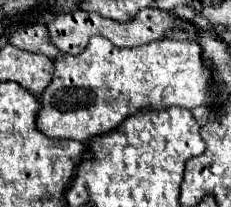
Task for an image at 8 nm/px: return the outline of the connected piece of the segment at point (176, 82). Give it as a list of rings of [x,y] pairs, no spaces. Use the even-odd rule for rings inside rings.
[[[94,36],[78,56],[54,58],[54,76],[40,94],[42,108],[36,126],[48,138],[88,142],[92,136],[114,130],[140,108],[196,108],[206,104],[210,70],[202,64],[202,48],[194,40],[156,40],[140,48],[116,48],[110,40]]]

